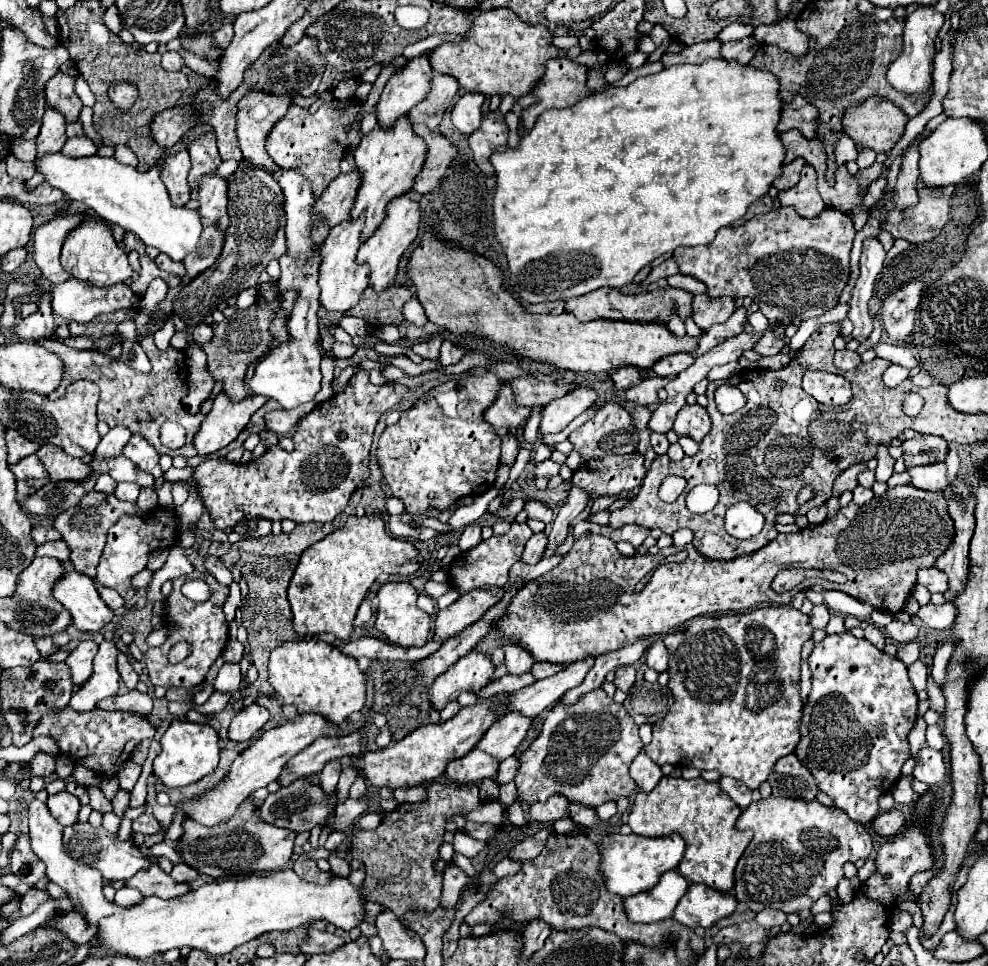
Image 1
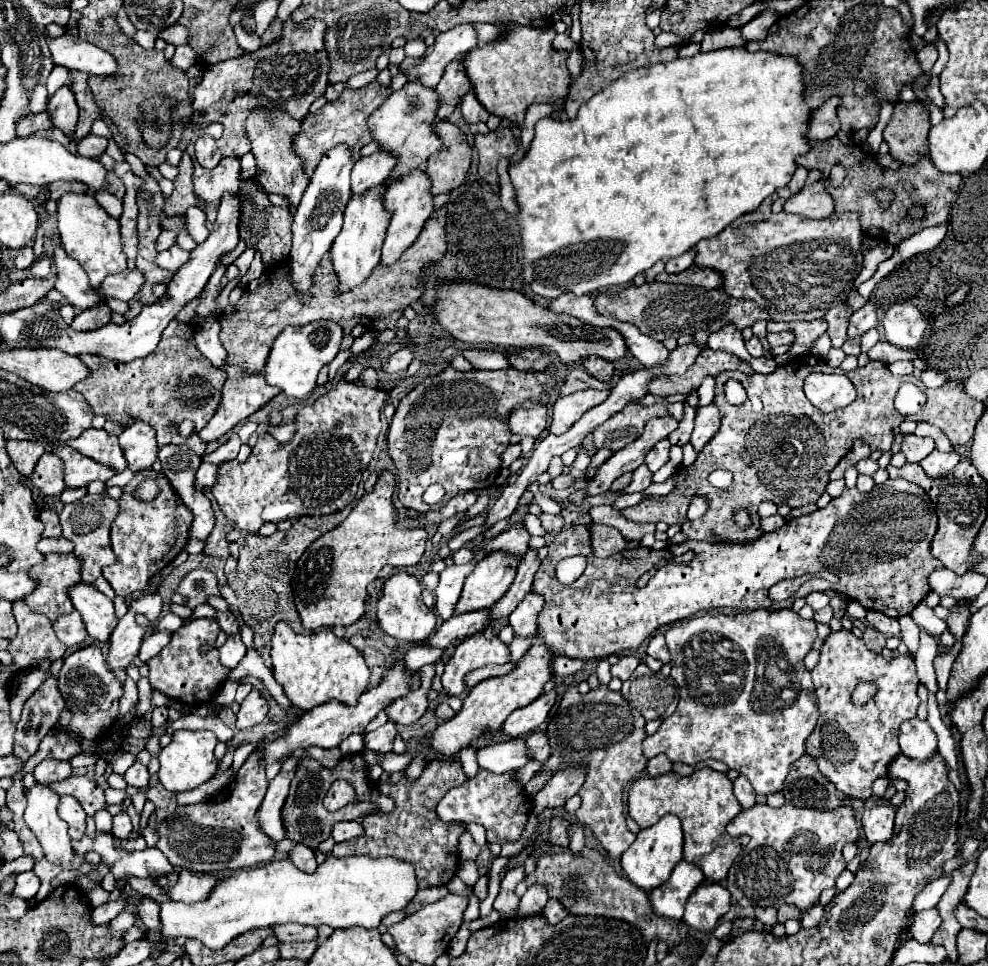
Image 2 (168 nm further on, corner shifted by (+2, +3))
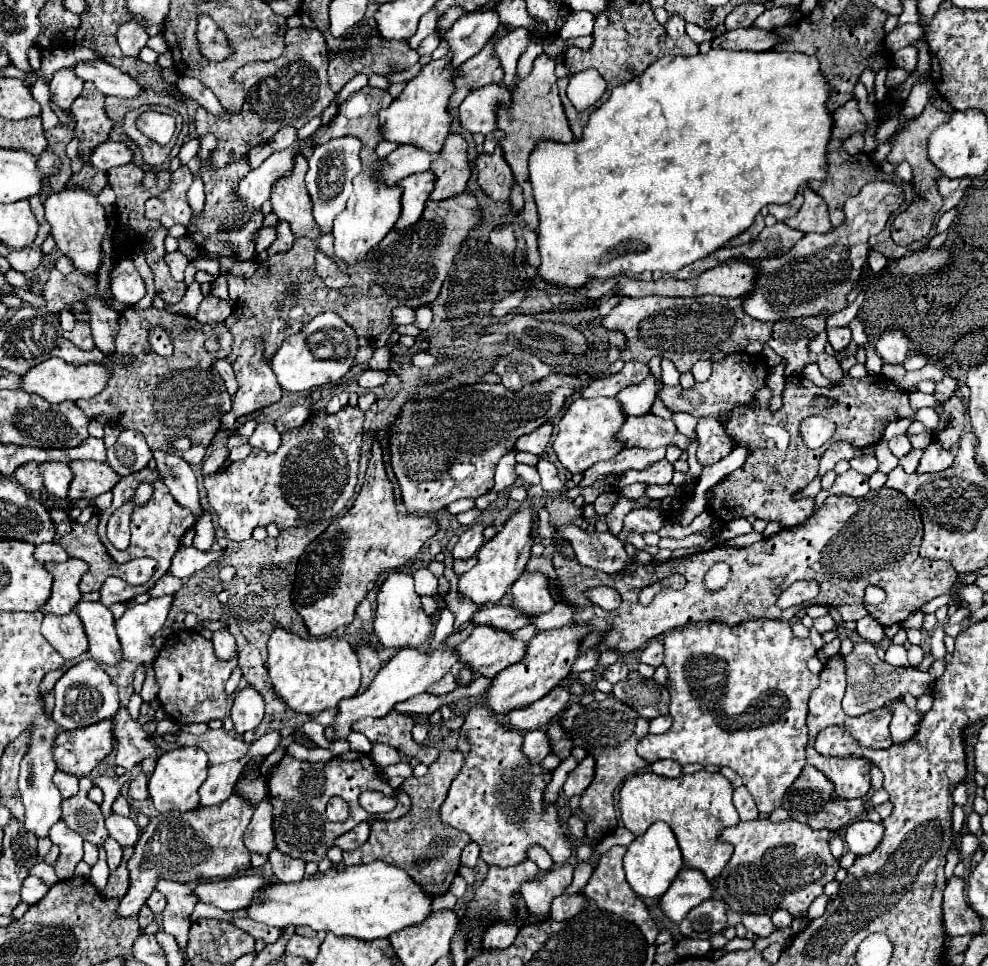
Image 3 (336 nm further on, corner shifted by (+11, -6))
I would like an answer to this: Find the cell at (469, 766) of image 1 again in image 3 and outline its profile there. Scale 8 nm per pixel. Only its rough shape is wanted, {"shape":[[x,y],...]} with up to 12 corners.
{"shape":[[546,730],[524,734],[524,754],[542,762],[552,750]]}

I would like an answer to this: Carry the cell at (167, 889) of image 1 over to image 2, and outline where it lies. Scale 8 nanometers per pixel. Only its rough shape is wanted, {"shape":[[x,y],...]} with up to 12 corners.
{"shape":[[183,869],[163,893],[175,901],[207,899],[217,877]]}

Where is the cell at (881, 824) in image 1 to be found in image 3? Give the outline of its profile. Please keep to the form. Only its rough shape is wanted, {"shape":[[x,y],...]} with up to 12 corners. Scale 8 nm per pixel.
{"shape":[[882,822],[848,824],[844,842],[852,854],[870,854],[884,834]]}

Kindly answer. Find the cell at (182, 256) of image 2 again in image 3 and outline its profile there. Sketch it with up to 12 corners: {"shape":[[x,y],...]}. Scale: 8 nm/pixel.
{"shape":[[182,252],[166,254],[174,280],[184,280],[188,258]]}

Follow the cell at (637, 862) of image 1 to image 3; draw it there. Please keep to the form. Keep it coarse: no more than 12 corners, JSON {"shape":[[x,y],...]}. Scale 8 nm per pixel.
{"shape":[[654,822],[628,846],[626,880],[660,898],[682,868],[672,828]]}

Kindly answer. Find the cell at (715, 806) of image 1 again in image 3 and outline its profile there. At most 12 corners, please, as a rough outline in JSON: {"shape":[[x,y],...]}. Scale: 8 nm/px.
{"shape":[[706,770],[626,778],[618,806],[642,836],[664,820],[684,864],[714,880],[740,822],[728,778]]}

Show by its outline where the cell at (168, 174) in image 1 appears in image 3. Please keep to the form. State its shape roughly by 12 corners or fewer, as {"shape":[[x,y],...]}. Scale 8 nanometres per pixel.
{"shape":[[188,166],[172,172],[170,188],[146,202],[146,218],[162,226],[188,224]]}

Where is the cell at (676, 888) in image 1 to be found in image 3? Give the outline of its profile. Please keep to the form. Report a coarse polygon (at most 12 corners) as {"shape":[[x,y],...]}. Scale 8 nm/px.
{"shape":[[682,868],[660,906],[676,924],[712,898],[700,870]]}

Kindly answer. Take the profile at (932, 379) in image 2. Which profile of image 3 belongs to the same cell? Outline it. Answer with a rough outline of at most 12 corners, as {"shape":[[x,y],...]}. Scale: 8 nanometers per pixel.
{"shape":[[946,376],[936,384],[934,396],[940,402],[956,392],[958,380]]}

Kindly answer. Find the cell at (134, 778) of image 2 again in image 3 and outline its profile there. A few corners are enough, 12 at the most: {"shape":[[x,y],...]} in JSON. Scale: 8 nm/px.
{"shape":[[140,772],[128,788],[132,800],[146,800],[148,776]]}

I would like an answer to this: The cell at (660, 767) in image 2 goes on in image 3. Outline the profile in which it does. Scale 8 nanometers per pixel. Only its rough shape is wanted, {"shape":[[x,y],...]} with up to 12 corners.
{"shape":[[658,760],[650,768],[654,774],[678,778],[682,766],[672,760]]}

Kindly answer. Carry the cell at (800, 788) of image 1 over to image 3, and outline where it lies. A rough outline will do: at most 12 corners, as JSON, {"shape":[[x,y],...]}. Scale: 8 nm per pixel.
{"shape":[[814,766],[786,790],[782,808],[812,830],[842,830],[864,800],[832,798]]}

